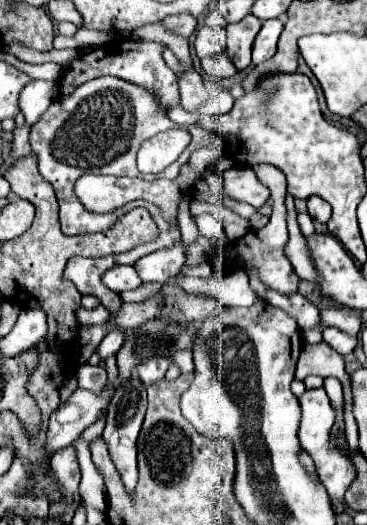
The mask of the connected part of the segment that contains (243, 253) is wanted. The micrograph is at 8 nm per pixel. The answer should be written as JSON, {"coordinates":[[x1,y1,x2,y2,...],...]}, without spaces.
{"coordinates":[[258,165,254,167,258,179,262,179,264,183,268,183,268,189,270,189,270,197,274,199,272,201,272,217,268,221,266,227,262,229,250,229,240,241,238,241,238,247,236,247,236,259,237,265,246,270,246,267,256,267,258,269,258,275,260,275,260,281,266,283,268,287,280,291,280,293,294,293,298,289,298,275,294,273,290,261,286,259,284,255,284,245,288,243,288,227,286,227,286,205,284,205,284,199,286,199,286,179,280,171,276,171,276,167,270,167,270,165]]}

